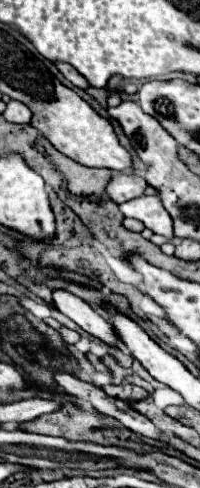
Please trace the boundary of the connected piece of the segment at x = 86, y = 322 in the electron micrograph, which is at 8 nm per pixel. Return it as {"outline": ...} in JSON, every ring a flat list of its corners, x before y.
{"outline":[[52,289,52,301,58,311,62,311,66,317,78,323,84,331,102,339,108,345,116,345,116,335,112,325,98,311,94,311,86,301,82,301,80,297,76,297,66,289]]}

